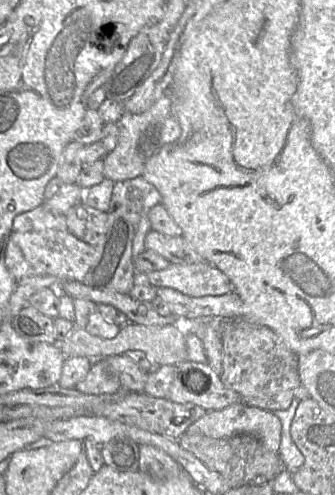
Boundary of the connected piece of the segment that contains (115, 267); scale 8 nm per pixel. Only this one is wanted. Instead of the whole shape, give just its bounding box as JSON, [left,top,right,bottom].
[83,180,142,295]

